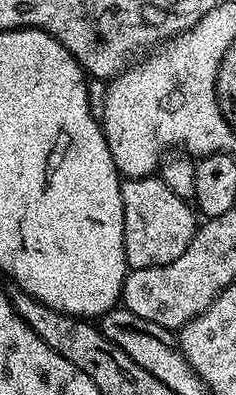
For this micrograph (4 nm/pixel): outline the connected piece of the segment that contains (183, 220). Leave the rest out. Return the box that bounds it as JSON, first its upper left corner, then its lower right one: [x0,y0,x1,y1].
[122,175,200,269]

